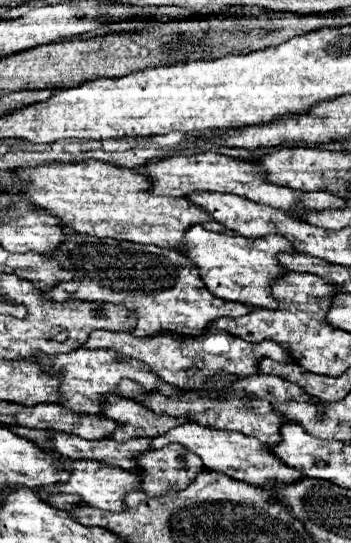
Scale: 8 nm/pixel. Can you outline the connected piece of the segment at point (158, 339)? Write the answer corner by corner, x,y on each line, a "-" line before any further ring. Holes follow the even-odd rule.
94,330
84,342
84,348
104,348
114,350
118,358
130,358
146,364
160,380
172,384
172,386
184,386
188,390
200,390
204,376
216,376
216,374
238,374
238,376
250,376
256,374
256,362
266,356
276,362
288,362
290,354
276,342
264,340
258,344
244,342
242,338
236,338
228,332
218,330
206,330
200,336
174,336
174,334
158,334
148,338
136,338
130,332
112,332
112,330
-
194,368
194,378
186,376
186,370

